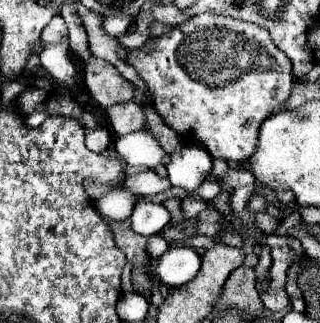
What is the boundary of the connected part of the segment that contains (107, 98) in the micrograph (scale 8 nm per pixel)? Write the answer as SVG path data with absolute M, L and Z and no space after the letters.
M91 58L87 62L83 70L83 82L91 98L103 108L129 102L135 90L135 86L129 84L113 64L101 58Z

